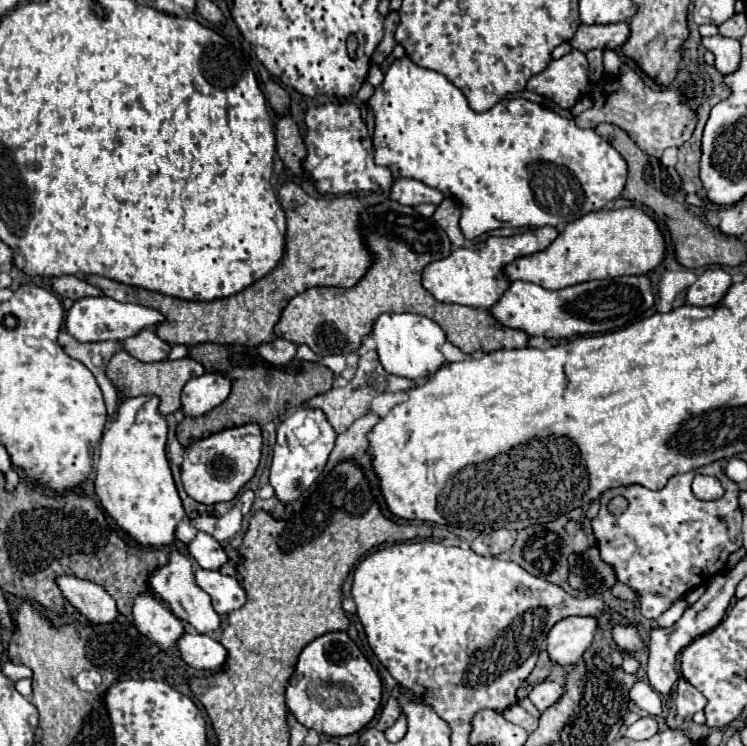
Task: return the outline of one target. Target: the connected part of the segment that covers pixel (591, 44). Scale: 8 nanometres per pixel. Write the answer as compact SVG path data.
M609 23L609 25L581 25L571 39L571 47L587 53L591 49L617 49L629 39L629 23Z

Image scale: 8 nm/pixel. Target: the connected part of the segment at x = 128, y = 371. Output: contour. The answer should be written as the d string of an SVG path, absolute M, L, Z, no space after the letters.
M125 349L117 351L113 355L113 359L107 365L107 377L113 381L113 385L125 395L125 397L137 397L137 395L157 395L161 399L159 411L161 415L169 415L169 413L177 413L181 411L181 391L183 385L193 379L203 375L205 369L201 363L197 363L191 357L185 359L177 359L177 361L159 361L159 363L143 363L135 357L131 357Z

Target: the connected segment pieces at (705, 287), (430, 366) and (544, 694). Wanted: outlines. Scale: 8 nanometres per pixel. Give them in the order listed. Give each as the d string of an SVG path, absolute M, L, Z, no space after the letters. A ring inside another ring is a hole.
M707 269L701 277L697 277L695 285L687 289L687 303L697 307L713 307L717 305L731 287L731 275L723 269Z
M383 313L375 321L371 337L377 343L377 353L383 369L391 375L421 381L445 363L445 355L439 349L447 341L445 333L441 325L429 317L417 313Z
M543 681L533 687L533 691L529 693L529 699L543 713L547 707L551 707L561 697L561 693L563 693L561 685L553 683L553 681Z

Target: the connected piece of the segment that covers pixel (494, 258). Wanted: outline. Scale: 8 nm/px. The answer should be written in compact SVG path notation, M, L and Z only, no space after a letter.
M541 227L513 237L487 237L479 243L459 247L449 257L433 261L423 269L423 287L437 301L443 303L457 303L475 309L491 309L501 299L501 295L509 289L505 265L515 261L517 257L533 255L545 249L557 239L557 235L559 233L555 227Z

